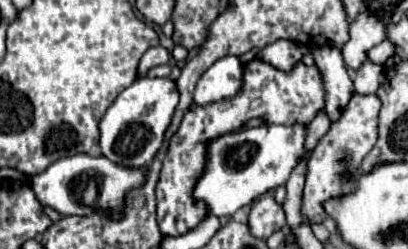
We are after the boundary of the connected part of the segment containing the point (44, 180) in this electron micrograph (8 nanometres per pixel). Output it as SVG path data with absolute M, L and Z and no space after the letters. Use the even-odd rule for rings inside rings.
M74 154L50 164L44 172L32 176L30 184L44 206L54 208L62 216L90 216L102 212L110 220L124 216L126 194L140 188L146 180L146 168L128 168L108 160L106 156Z

